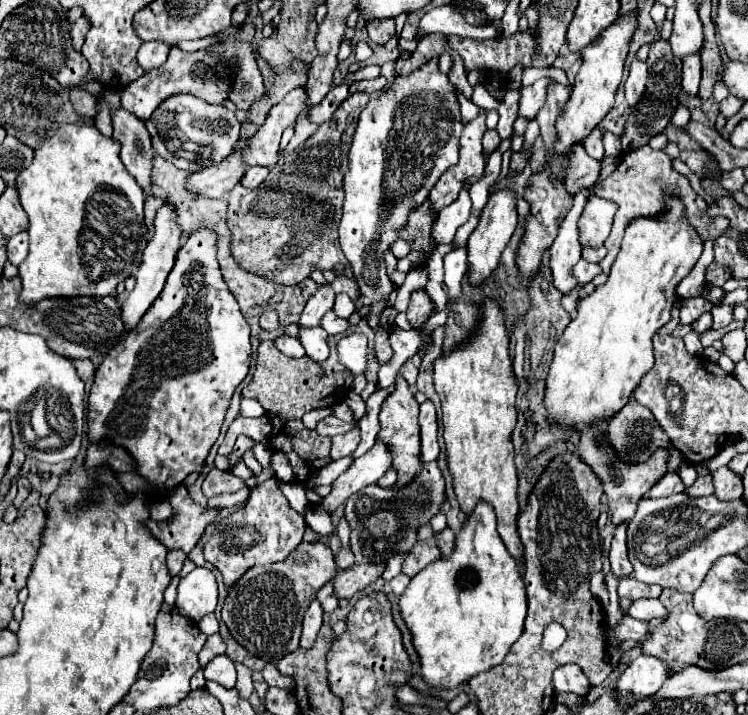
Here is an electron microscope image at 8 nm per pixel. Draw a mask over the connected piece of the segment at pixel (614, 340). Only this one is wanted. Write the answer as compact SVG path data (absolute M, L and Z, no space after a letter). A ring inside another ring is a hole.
M667 194L665 204L667 210L663 208L661 214L651 218L639 216L627 224L625 238L611 266L607 282L597 286L593 294L579 300L577 316L569 322L563 336L559 338L545 390L545 406L553 422L577 426L583 422L593 422L595 418L611 418L615 410L623 408L629 402L629 396L639 386L643 374L651 370L655 362L651 340L657 330L671 320L673 304L679 300L677 286L693 270L703 252L703 240L685 216L687 206L683 204L683 200Z

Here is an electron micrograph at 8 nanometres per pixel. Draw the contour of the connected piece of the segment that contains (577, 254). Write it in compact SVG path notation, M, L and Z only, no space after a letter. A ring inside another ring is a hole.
M583 188L575 194L573 206L567 212L567 216L563 218L563 222L559 224L557 238L551 246L553 280L555 280L555 286L563 294L569 294L577 286L575 278L571 278L571 266L575 266L581 260L581 244L579 244L577 222L579 222L579 216L581 216L591 194L593 194L591 188Z

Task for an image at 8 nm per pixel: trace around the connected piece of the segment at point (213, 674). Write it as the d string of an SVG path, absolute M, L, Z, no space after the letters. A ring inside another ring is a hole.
M227 654L215 656L215 658L207 664L203 672L206 680L216 681L227 689L235 687L237 671L234 663Z

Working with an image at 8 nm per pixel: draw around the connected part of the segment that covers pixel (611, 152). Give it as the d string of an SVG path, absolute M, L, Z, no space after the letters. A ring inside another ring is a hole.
M603 130L603 145L605 149L605 156L617 157L622 151L619 137L613 133Z

